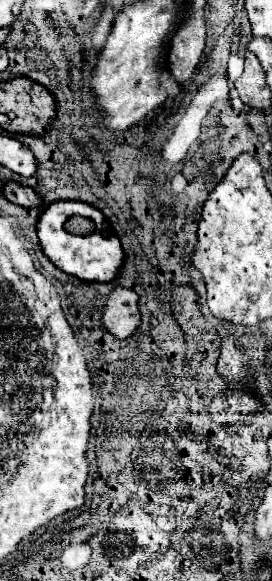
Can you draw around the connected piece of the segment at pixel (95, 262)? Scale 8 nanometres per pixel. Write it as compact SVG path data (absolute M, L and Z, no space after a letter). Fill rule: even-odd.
M60 200L60 202L52 202L48 204L38 220L38 238L40 238L40 246L46 252L46 256L66 274L72 274L80 280L88 280L88 282L112 282L118 274L120 268L124 264L124 248L120 238L114 232L102 232L102 226L106 224L104 214L86 204L86 202L70 202L70 200ZM72 216L86 216L92 218L96 222L96 232L90 236L74 236L70 232L64 230L64 224L68 218Z

